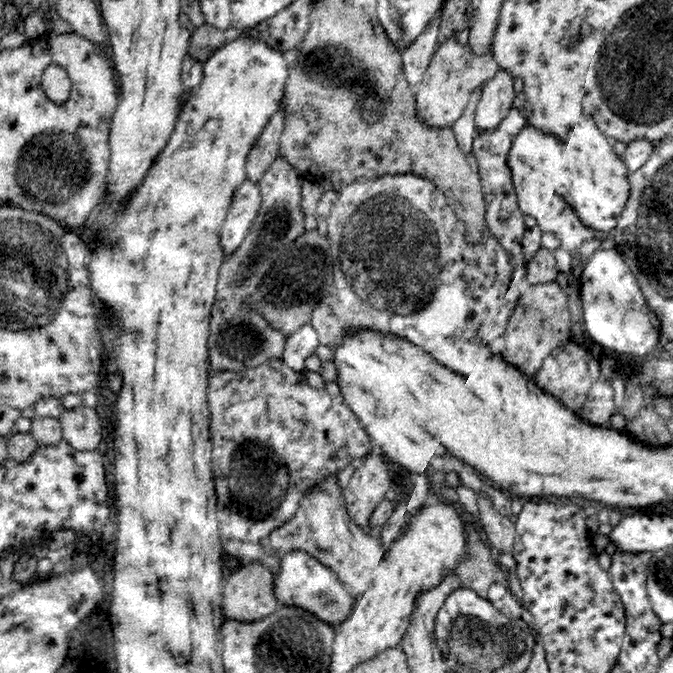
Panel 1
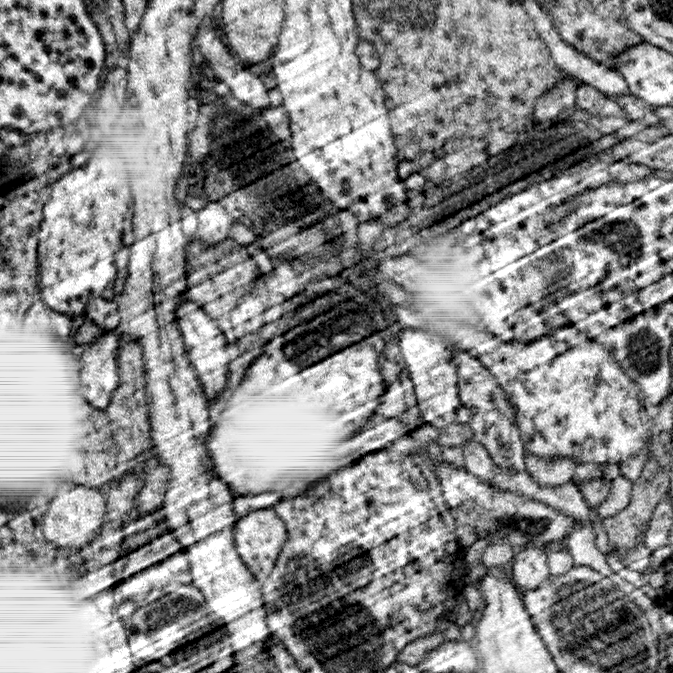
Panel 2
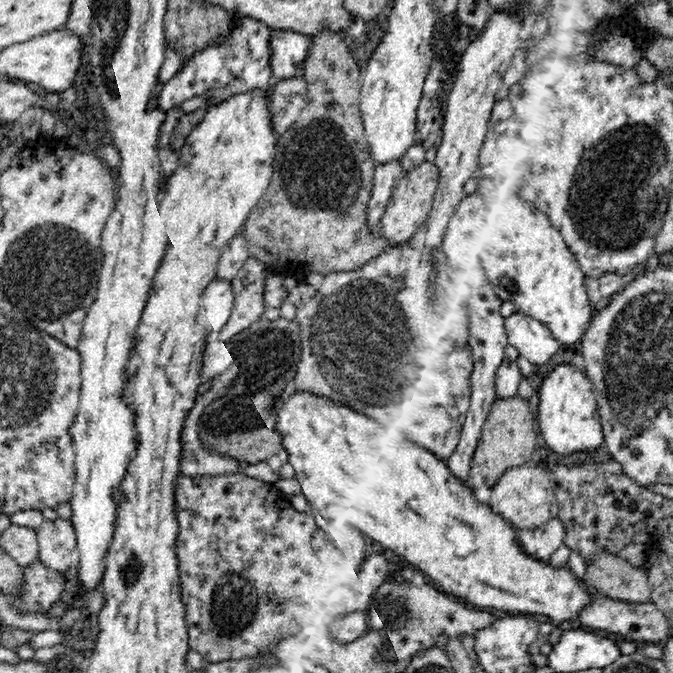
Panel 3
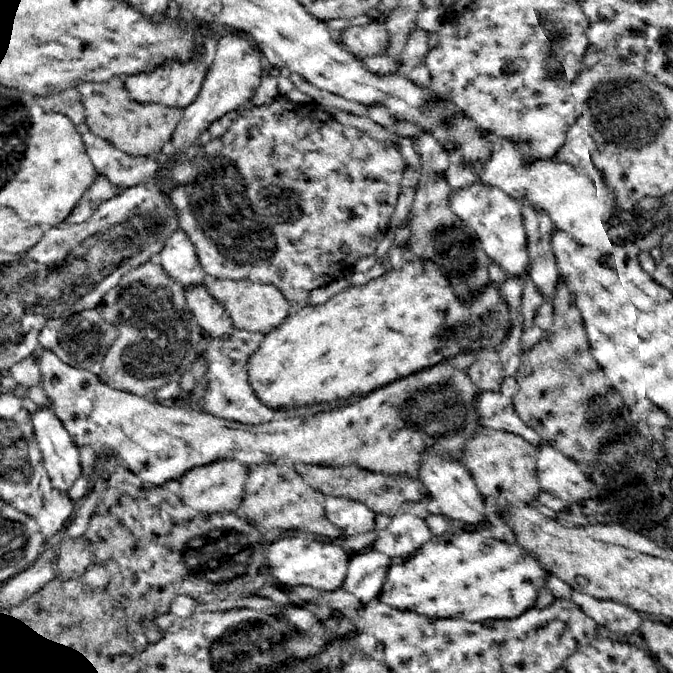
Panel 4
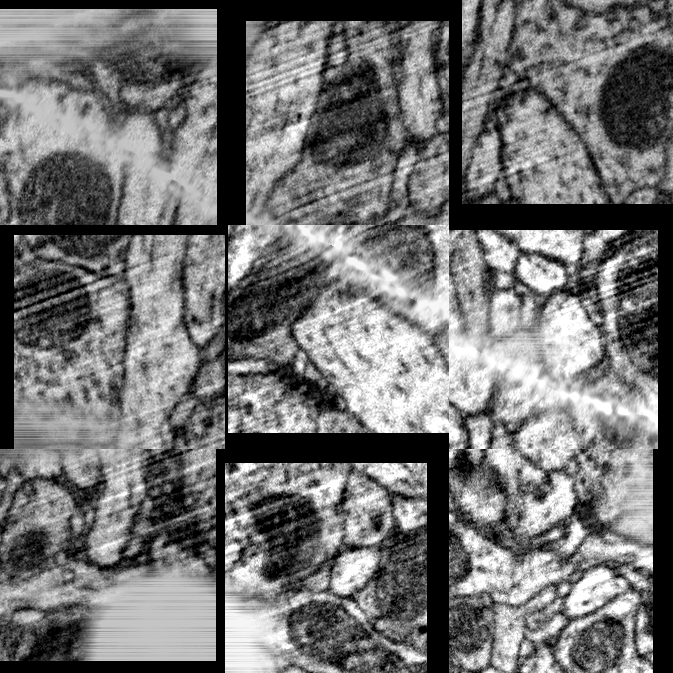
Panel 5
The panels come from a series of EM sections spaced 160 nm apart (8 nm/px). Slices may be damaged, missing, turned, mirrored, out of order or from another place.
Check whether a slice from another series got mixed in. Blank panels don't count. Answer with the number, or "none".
none

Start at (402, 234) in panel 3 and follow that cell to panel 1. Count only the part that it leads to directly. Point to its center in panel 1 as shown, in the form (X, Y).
(456, 71)

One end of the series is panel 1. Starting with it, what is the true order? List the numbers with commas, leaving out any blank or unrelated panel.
1, 3, 5, 4, 2

